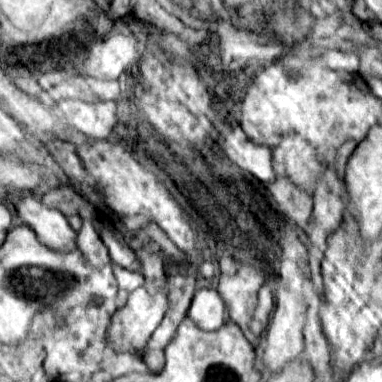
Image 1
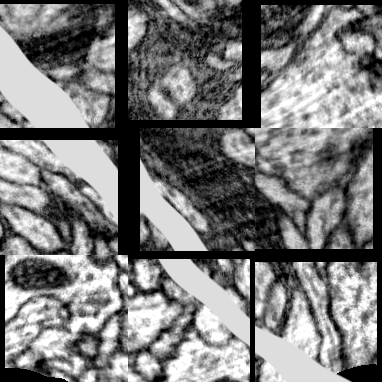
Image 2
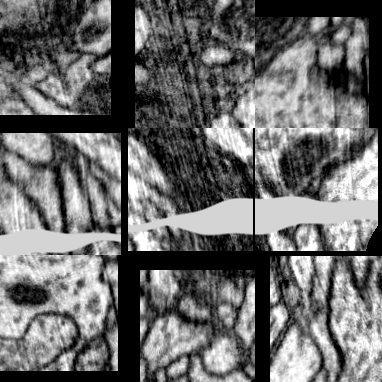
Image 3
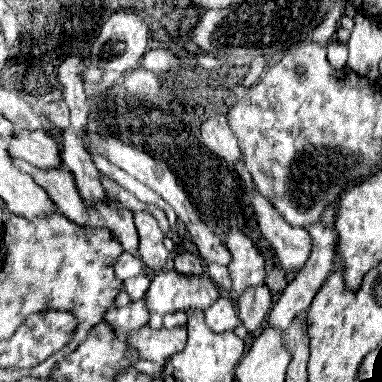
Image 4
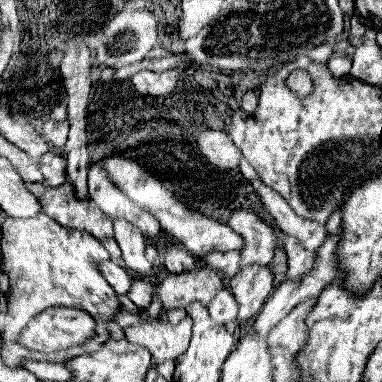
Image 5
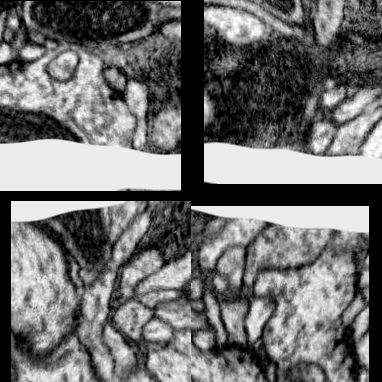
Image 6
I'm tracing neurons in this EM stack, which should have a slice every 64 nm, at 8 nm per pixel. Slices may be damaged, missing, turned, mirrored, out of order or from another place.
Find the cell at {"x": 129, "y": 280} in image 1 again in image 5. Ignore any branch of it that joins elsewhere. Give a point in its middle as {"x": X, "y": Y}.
{"x": 118, "y": 277}

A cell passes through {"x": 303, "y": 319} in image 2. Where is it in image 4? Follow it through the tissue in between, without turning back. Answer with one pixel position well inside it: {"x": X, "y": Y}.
{"x": 260, "y": 377}

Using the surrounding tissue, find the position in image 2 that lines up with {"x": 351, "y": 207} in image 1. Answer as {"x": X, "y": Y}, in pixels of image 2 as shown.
{"x": 354, "y": 203}

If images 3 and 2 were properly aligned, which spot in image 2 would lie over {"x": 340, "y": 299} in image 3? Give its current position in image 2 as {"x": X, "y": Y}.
{"x": 336, "y": 288}

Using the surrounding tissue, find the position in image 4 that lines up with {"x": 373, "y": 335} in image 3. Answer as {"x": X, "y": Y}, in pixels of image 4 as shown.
{"x": 350, "y": 326}

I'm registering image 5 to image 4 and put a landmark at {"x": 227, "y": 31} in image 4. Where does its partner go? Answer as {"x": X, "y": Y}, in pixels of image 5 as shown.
{"x": 216, "y": 36}

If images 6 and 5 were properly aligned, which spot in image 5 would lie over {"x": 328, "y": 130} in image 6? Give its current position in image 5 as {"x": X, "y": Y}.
{"x": 55, "y": 165}

